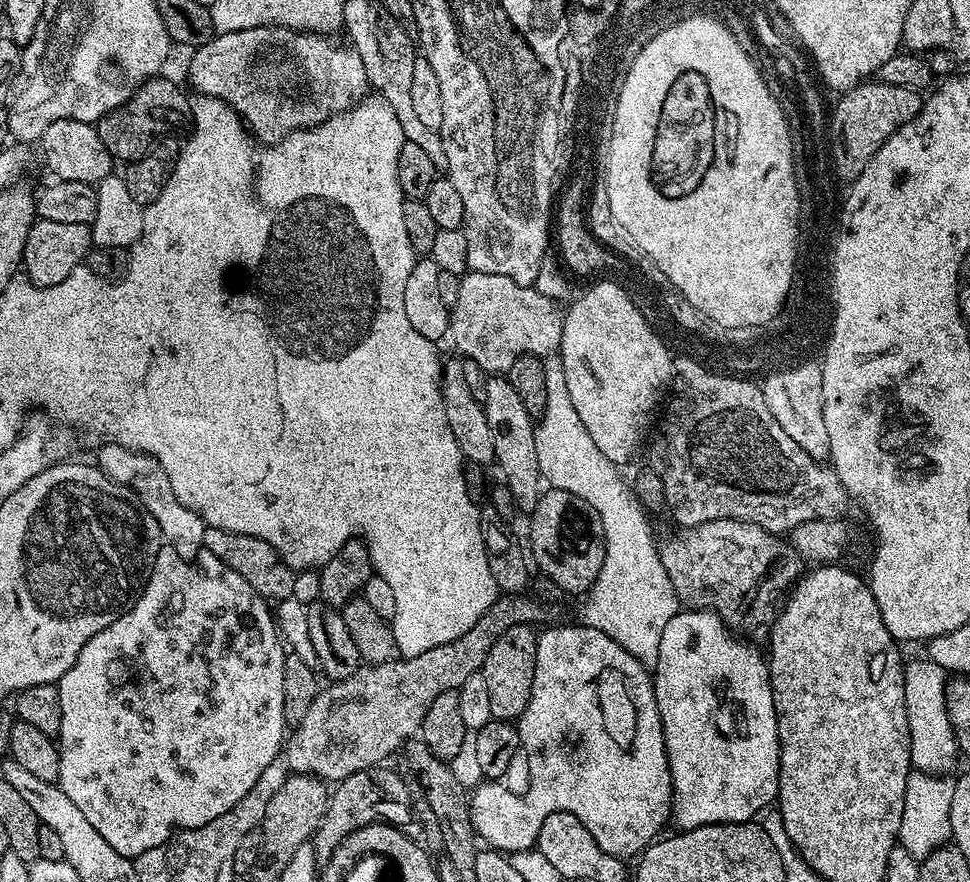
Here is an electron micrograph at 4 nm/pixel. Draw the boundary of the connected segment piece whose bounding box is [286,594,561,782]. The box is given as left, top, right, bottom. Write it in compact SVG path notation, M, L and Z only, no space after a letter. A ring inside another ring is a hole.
M500 594L497 595L496 601L490 606L490 610L486 610L486 614L482 614L482 618L478 618L478 622L474 622L474 626L470 630L466 630L466 634L462 634L458 638L454 638L454 642L443 644L442 646L434 646L434 650L426 650L426 654L418 654L407 658L397 658L390 662L382 662L381 664L364 664L354 674L350 674L350 678L345 680L337 680L329 683L329 688L321 687L316 693L314 702L310 702L310 710L302 718L302 722L298 722L296 728L291 729L290 735L286 740L286 763L289 773L297 776L316 776L319 780L325 782L339 782L350 778L350 774L358 774L367 768L374 768L385 763L384 760L391 752L399 753L409 740L413 739L419 733L422 722L426 718L426 710L430 710L430 702L434 702L434 698L438 698L438 694L446 694L447 692L455 692L462 686L462 682L466 682L466 678L470 678L470 674L481 671L486 662L486 654L490 654L490 646L494 646L494 642L498 642L498 638L502 638L502 634L506 634L506 630L510 630L510 626L522 626L523 624L531 624L533 626L552 626L557 623L556 620L560 616L559 603L541 603L532 594Z

